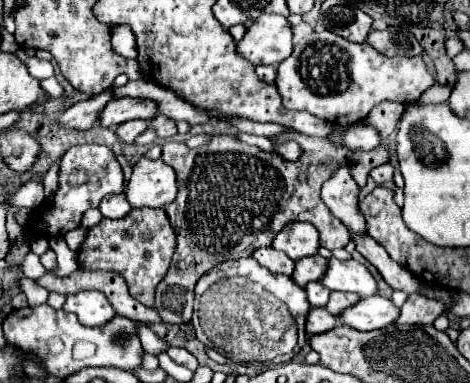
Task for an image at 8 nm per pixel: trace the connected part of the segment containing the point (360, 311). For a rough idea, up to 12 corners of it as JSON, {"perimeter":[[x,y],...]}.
{"perimeter":[[379,294],[349,308],[341,322],[355,330],[395,324],[399,308]]}

